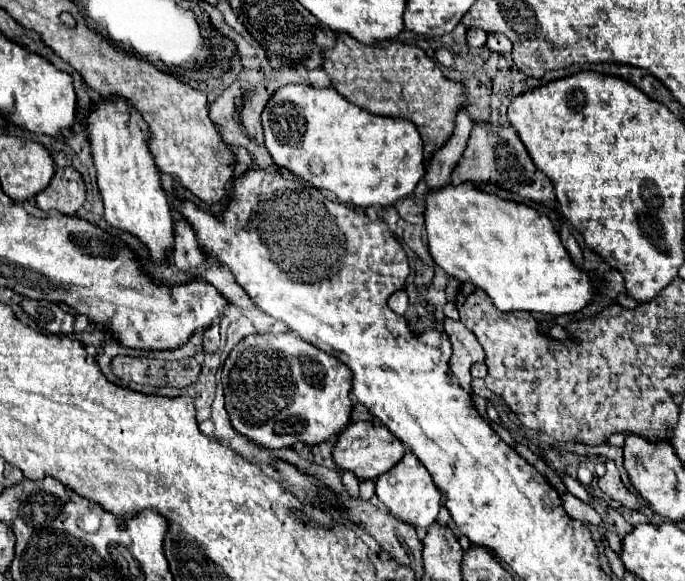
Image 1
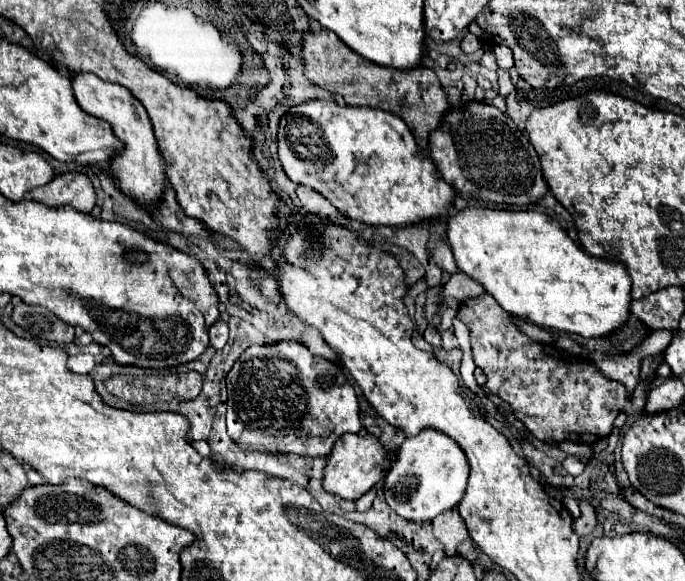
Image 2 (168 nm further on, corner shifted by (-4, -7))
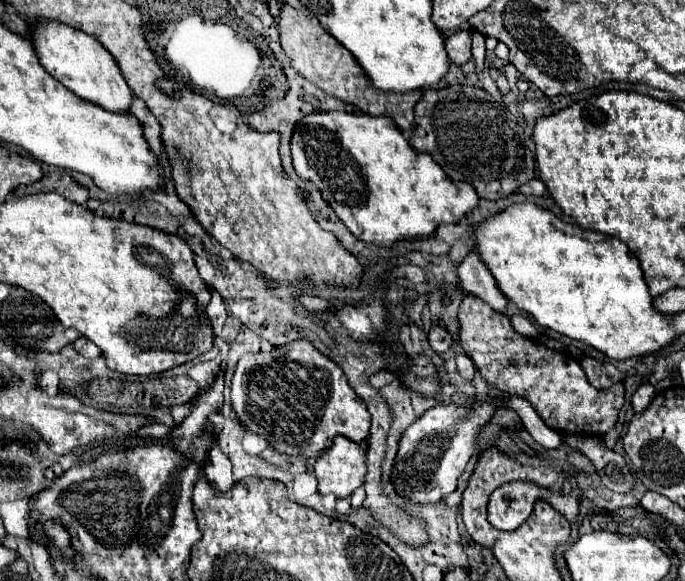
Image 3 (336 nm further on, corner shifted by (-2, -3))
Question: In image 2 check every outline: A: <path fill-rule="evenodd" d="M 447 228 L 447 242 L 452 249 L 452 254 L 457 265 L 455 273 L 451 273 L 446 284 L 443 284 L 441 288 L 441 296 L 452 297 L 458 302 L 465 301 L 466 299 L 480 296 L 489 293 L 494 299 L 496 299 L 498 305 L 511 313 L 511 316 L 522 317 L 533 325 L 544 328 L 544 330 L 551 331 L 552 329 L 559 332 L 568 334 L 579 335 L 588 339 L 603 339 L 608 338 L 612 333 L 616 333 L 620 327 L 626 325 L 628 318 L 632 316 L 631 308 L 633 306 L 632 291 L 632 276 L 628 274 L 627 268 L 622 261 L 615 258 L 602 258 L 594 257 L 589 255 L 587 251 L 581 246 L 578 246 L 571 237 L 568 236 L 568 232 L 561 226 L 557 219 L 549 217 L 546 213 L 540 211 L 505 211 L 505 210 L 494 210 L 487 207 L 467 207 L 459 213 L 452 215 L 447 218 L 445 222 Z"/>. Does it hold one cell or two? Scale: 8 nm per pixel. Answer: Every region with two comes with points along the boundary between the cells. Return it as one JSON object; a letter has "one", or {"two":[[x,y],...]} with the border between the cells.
{"A":{"two":[[457,269],[459,268],[471,278],[477,280],[486,291]]}}

